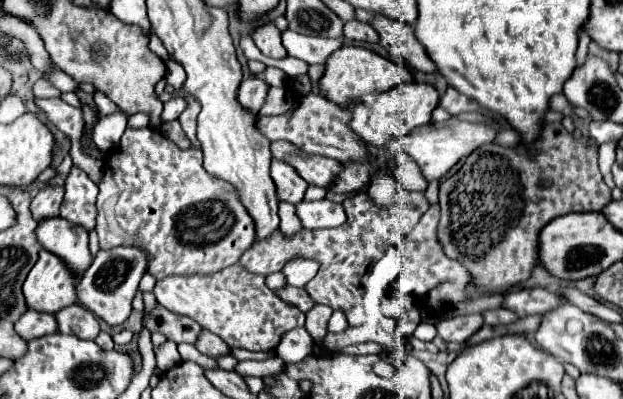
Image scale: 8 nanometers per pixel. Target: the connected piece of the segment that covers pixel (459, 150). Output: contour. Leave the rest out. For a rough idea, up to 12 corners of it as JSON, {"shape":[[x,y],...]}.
{"shape":[[459,120],[393,138],[383,154],[409,154],[425,178],[445,176],[497,132]]}

